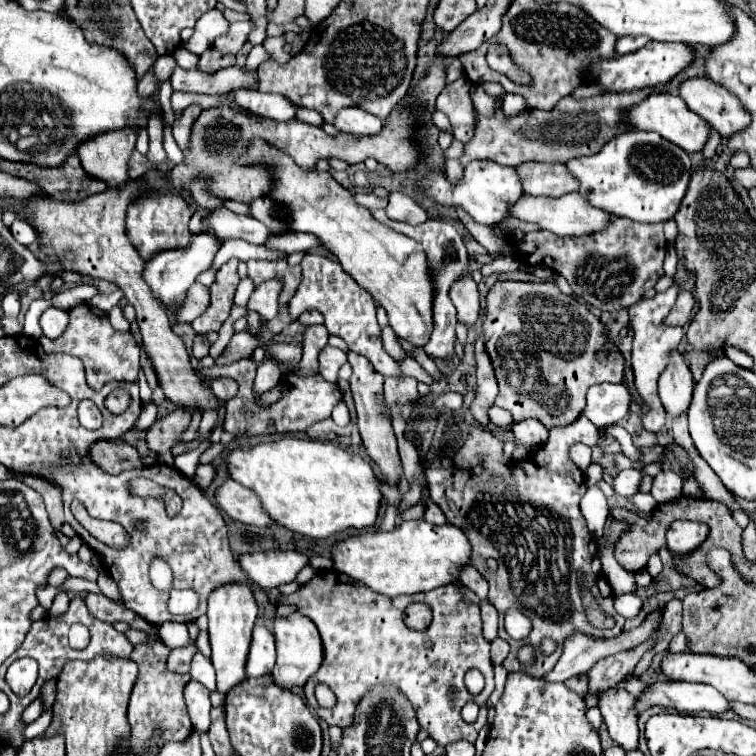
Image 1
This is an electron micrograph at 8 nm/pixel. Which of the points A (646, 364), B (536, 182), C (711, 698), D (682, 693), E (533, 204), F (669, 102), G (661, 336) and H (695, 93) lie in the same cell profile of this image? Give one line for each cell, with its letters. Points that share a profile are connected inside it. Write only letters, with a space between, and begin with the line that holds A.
A G
B
C D
E
F
H

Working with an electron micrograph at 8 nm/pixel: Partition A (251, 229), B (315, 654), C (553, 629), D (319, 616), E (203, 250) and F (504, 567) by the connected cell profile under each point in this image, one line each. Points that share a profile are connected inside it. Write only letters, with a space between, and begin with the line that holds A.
A
B
C F
D
E

